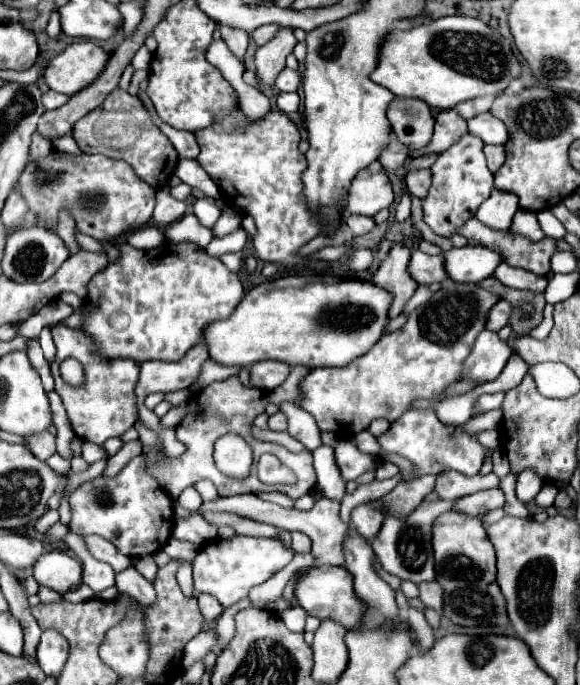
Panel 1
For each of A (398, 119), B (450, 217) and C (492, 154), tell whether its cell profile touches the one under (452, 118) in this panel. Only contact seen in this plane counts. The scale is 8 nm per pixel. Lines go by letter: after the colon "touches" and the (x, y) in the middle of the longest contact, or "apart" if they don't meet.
A: touches (432, 133)
B: touches (453, 144)
C: apart

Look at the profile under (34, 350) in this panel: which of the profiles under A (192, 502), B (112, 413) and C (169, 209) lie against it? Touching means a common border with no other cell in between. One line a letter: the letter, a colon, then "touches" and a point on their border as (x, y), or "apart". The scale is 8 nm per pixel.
A: apart
B: touches (52, 376)
C: apart

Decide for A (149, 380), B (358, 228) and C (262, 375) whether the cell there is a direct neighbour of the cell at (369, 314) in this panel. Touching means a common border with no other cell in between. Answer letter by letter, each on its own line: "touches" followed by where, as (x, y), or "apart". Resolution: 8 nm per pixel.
A: touches (206, 348)
B: apart
C: touches (270, 359)

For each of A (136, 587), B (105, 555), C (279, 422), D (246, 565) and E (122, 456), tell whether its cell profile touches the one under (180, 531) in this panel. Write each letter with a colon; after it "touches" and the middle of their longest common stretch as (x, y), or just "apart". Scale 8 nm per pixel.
A: apart
B: apart
C: apart
D: touches (209, 542)
E: apart

